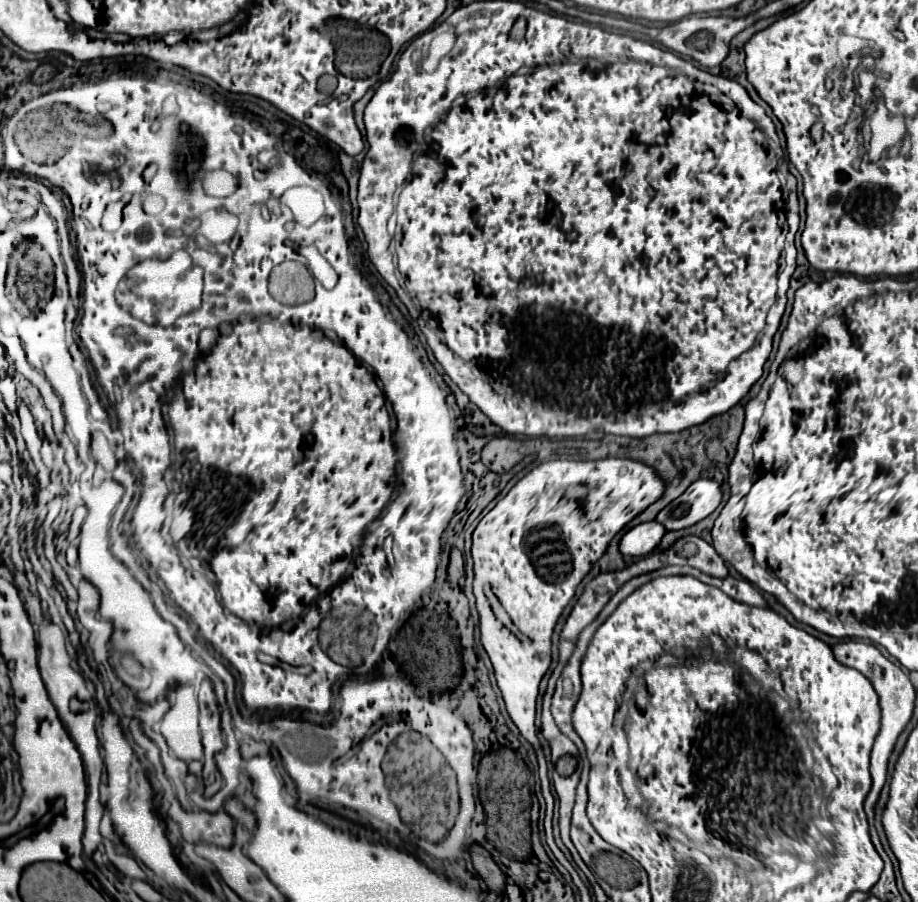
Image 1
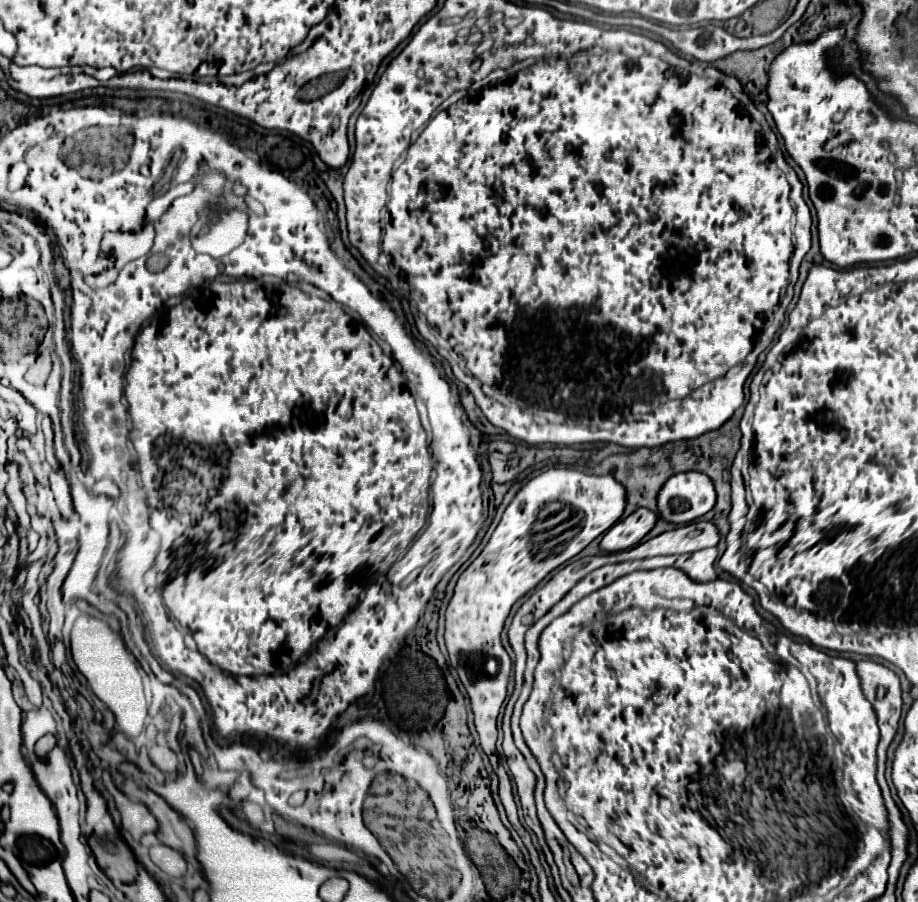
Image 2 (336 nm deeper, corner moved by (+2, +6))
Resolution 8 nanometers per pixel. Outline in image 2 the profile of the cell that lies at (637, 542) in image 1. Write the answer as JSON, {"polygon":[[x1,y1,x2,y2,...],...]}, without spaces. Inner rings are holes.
{"polygon":[[638,509,632,515,628,515,626,519,618,521,614,527,610,527,602,541,600,541,600,549,606,553,616,553,616,551,624,551,634,547,636,543,640,543,644,539,646,533,652,531,652,527,656,525,658,515,646,509]]}

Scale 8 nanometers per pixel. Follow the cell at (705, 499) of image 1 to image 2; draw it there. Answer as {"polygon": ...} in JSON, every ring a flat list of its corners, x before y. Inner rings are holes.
{"polygon":[[698,471,672,475,658,493,658,509,664,521,684,525,716,505,716,489,708,475]]}

